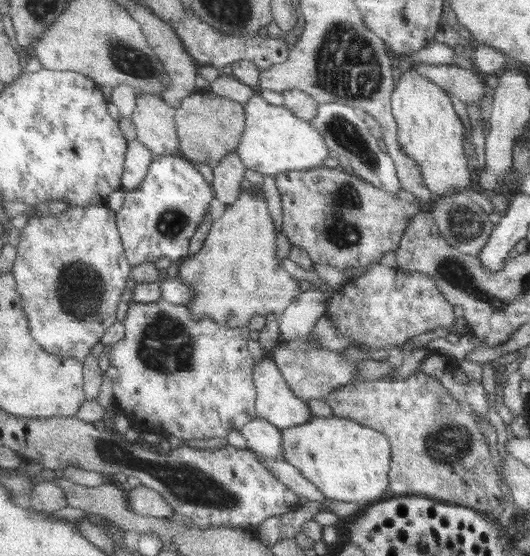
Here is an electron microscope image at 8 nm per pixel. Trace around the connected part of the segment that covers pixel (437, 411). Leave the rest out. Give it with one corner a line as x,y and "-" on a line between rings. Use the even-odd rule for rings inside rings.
416,372
401,381
395,381
391,379
379,379
370,380
367,383
349,383
347,385
341,385
335,388
330,393
325,395
325,402
331,408
332,416
349,419
350,421
359,423
364,427
379,431
390,446
390,463
388,466
388,486
386,496
397,497
397,496
423,496
427,499
433,499
438,502
445,502
447,504
459,505
461,507
469,507
473,511
491,511
493,507
497,507
501,501
501,491
498,485
498,475
496,469
492,464
490,454
488,453
488,446
486,439
477,430
475,421
478,419
473,413
467,408
462,408
462,404
454,401
448,394
445,388
443,388
437,379
429,375
425,375
421,372

